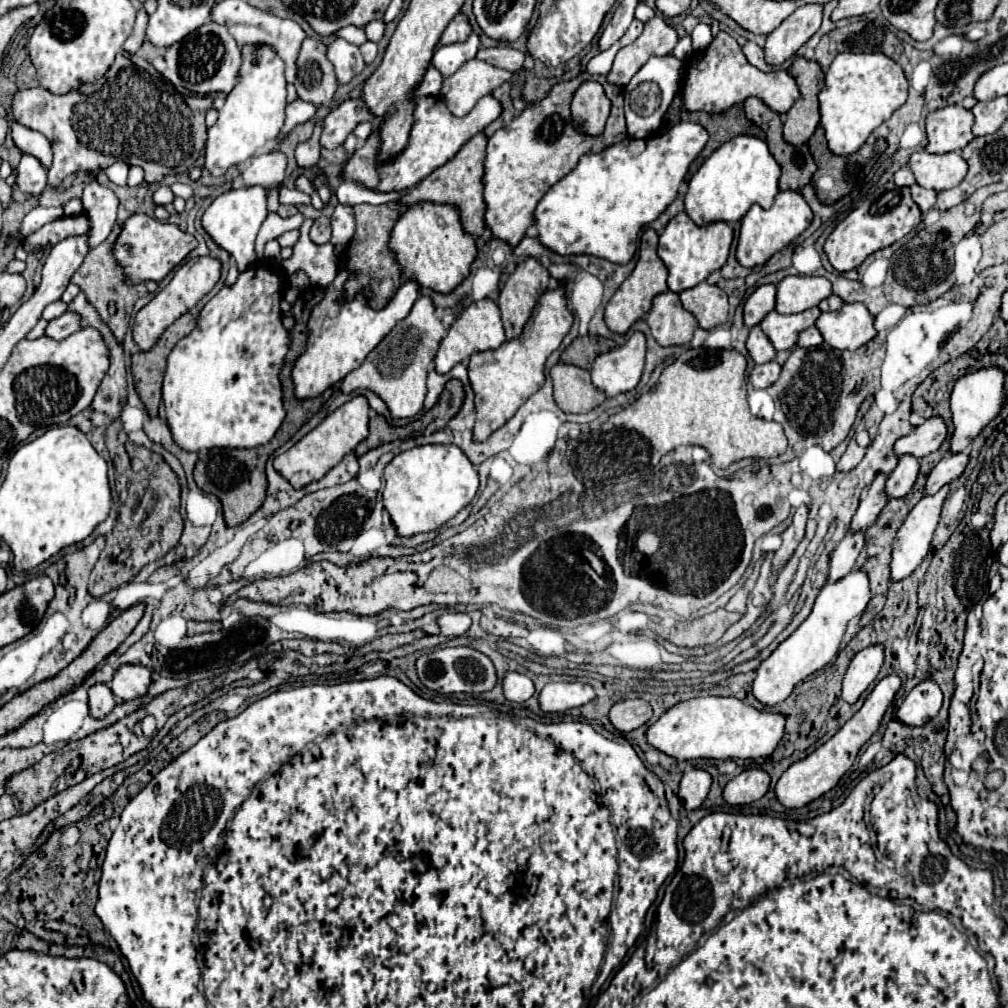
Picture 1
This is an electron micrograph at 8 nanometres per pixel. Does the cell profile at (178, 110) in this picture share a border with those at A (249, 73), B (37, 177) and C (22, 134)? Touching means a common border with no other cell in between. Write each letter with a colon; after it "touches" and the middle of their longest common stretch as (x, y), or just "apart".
A: touches (204, 143)
B: touches (47, 177)
C: touches (43, 136)

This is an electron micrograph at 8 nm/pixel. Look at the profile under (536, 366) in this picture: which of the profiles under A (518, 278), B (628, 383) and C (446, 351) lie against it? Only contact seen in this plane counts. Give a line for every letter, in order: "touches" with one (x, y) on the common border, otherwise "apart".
A: touches (530, 314)
B: apart
C: touches (487, 349)

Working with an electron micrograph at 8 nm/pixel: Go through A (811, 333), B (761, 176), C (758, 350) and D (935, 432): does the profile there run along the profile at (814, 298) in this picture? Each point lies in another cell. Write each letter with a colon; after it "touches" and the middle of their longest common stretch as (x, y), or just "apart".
A: apart
B: apart
C: apart
D: apart

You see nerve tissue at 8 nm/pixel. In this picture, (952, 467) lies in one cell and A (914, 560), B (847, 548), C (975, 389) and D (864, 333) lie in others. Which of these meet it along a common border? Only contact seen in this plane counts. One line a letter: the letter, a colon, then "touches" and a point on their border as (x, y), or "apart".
A: touches (937, 491)
B: apart
C: touches (958, 452)
D: apart

